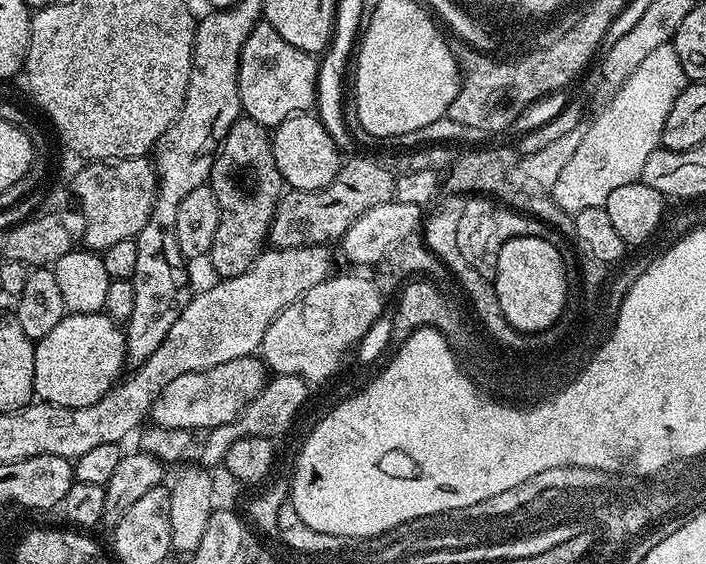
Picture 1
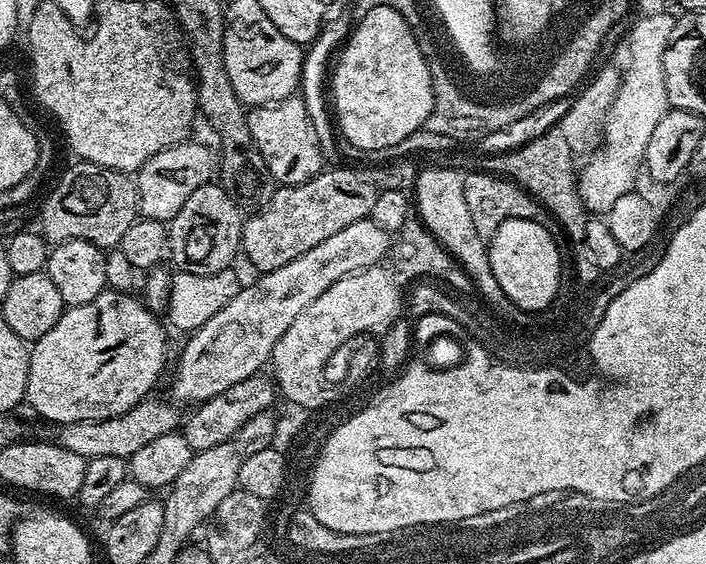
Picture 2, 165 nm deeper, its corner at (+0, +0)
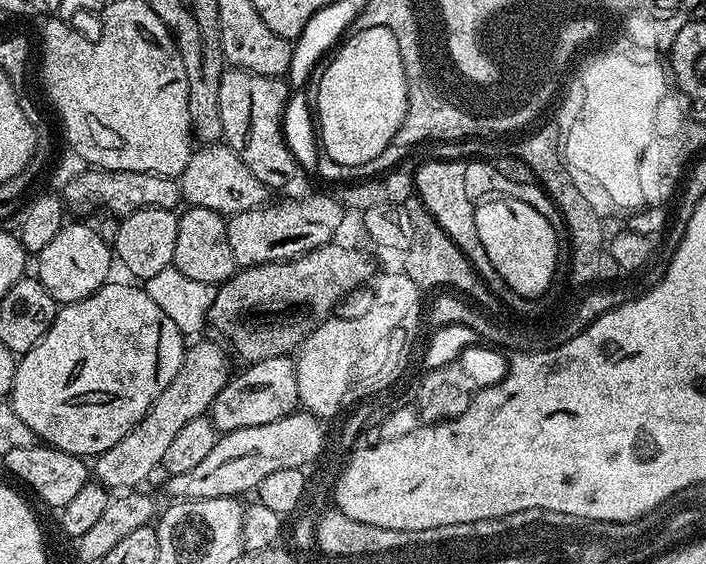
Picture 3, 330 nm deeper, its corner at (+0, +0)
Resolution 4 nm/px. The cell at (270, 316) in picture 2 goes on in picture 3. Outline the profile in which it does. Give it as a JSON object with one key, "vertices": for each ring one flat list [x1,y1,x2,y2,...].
{"vertices":[[198,342,194,346,189,345,174,382,170,382,170,386,158,394,152,409,145,414,140,425,130,430,130,434,126,434,118,446,110,446,110,450,95,457,95,479,109,490,132,490,143,485,140,483,155,468,159,469,163,465,166,450,170,442,174,442,178,430,182,430,186,422,194,422,194,418,205,415,211,409,212,399,227,386,229,379,228,360,218,343]]}

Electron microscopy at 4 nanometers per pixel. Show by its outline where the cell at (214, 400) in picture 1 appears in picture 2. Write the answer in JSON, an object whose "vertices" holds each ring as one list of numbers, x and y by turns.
{"vertices":[[156,399,143,400,141,404,126,410,126,414,122,414,118,418,61,424,55,429,55,443,60,444,66,450,72,450,74,454,83,456,85,460,113,457,127,461,128,457,138,454,138,450,142,450,142,446,154,442,154,438,162,438,162,434,170,434,181,427,181,409,167,399,165,399,166,401]]}

